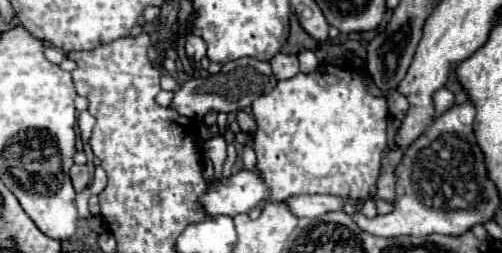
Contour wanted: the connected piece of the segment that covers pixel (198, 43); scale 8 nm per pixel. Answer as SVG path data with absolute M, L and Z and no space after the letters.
M188 34L186 36L186 46L184 46L186 56L194 62L200 62L206 56L206 42L200 36Z

